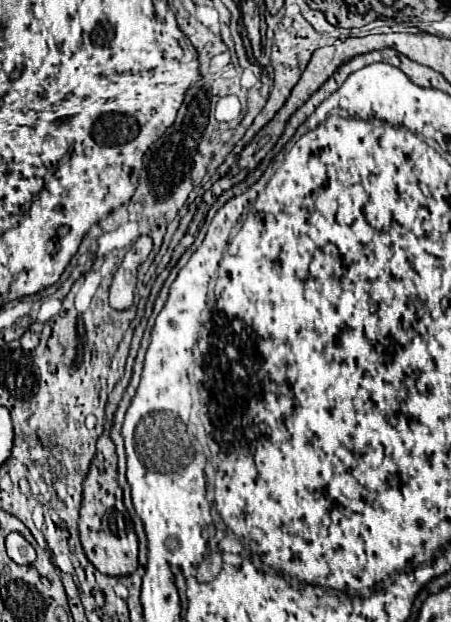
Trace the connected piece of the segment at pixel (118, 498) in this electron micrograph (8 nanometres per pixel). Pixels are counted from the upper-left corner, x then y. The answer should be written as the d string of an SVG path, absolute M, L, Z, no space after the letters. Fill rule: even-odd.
M135 330L133 342L127 356L127 366L123 378L115 384L113 392L107 398L107 410L105 410L105 430L97 440L97 454L89 464L89 472L83 480L83 502L79 510L79 536L83 544L83 552L87 560L103 574L109 576L127 576L137 570L137 534L129 522L129 514L123 506L123 492L117 484L117 458L115 458L115 444L109 438L109 430L113 424L113 414L117 408L117 402L121 400L123 390L129 384L131 378L131 366L139 348L141 330Z

